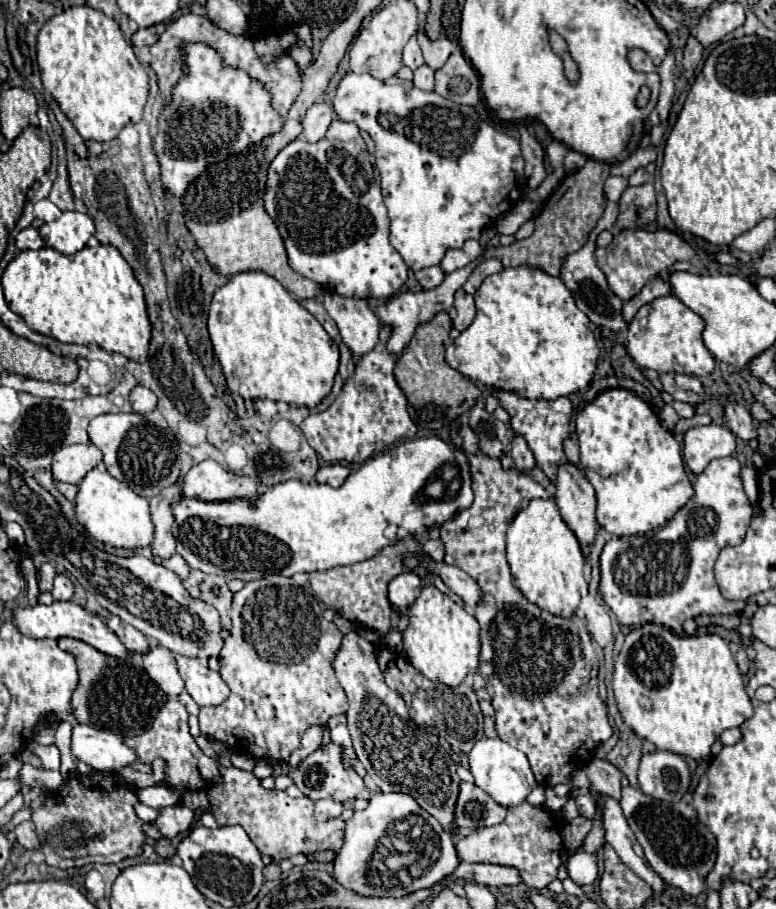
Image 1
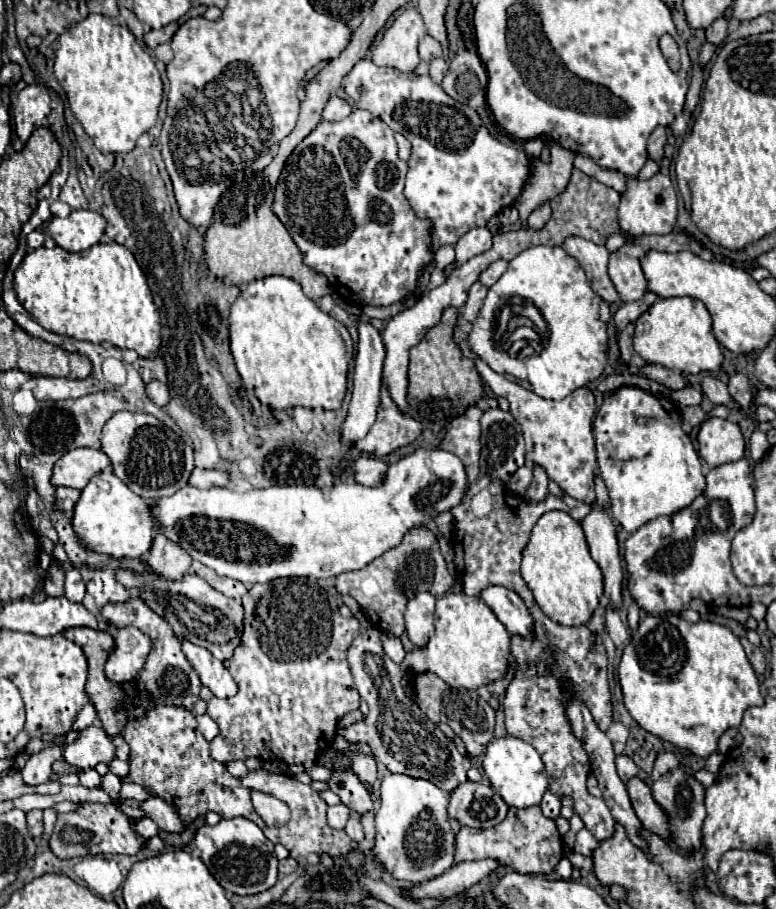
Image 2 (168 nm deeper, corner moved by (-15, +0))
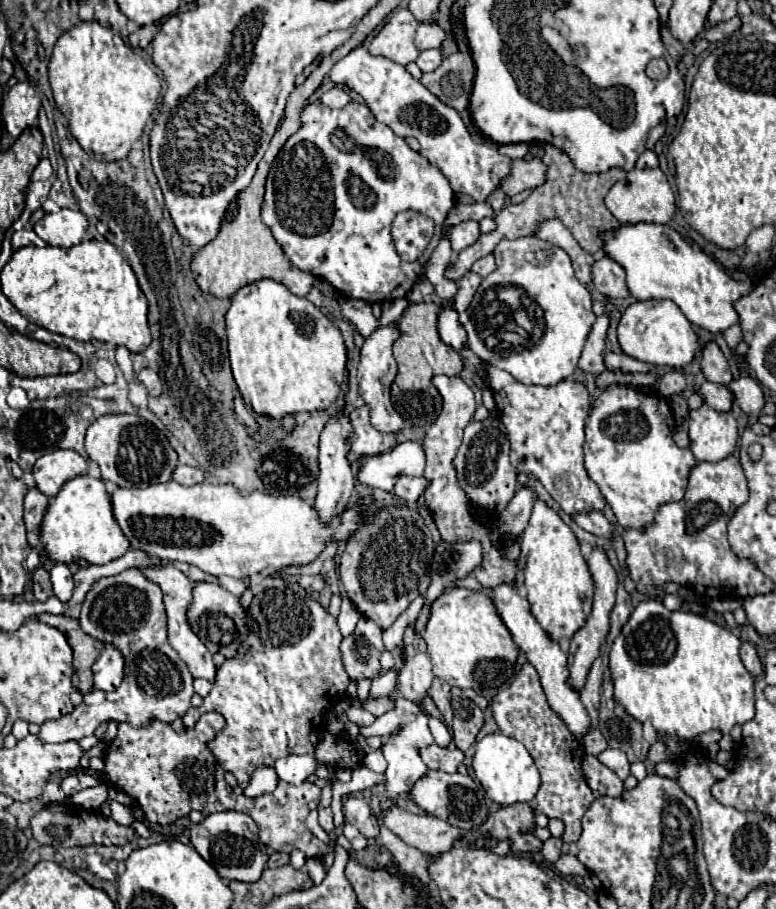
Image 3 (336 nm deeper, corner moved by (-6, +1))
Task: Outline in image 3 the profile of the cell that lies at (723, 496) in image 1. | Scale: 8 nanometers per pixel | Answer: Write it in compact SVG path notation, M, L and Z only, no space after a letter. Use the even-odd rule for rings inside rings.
M729 455L717 463L701 461L697 463L689 473L689 483L685 497L675 503L663 503L657 513L655 521L643 529L627 529L623 533L623 541L627 547L627 567L631 571L631 579L637 583L637 591L647 595L663 595L661 585L667 581L679 583L683 587L693 589L695 593L701 593L705 597L751 597L757 593L757 587L753 591L753 567L749 561L739 559L727 541L727 521L735 513L735 507L747 501L747 481L741 469L741 463L737 457Z

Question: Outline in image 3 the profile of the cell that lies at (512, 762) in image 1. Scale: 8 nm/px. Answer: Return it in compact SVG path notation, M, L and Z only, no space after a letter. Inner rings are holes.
M495 731L491 735L485 735L475 745L473 755L473 771L479 783L483 785L487 797L499 805L515 805L515 803L529 803L535 797L535 791L539 789L539 771L527 753L525 745L519 743L513 737L503 735L501 731Z

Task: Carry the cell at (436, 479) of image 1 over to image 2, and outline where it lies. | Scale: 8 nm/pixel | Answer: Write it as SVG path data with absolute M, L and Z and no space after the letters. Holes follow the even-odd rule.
M418 448L416 452L400 458L398 462L390 464L388 466L388 472L384 476L384 482L376 488L364 488L352 480L346 480L346 482L338 482L334 484L328 492L324 492L322 488L318 486L304 486L304 484L292 484L292 486L270 486L270 488L262 488L262 490L246 490L246 492L236 492L236 490L230 490L230 488L208 488L208 490L200 490L200 488L192 488L192 486L186 486L182 488L180 492L176 492L174 496L170 498L160 498L158 500L158 506L152 508L152 514L154 518L158 520L158 526L164 530L164 534L170 538L170 540L176 540L184 550L188 550L188 554L206 564L208 568L212 568L216 574L220 576L228 576L228 578L234 578L234 580L240 580L244 584L256 584L256 582L270 582L274 578L284 578L284 576L308 576L308 578L330 578L330 576L338 576L338 574L344 574L344 572L354 572L354 570L360 570L364 566L368 566L372 560L376 560L378 556L382 556L384 552L396 548L404 534L412 528L420 528L420 526L426 526L428 520L434 520L440 512L450 512L454 506L458 506L462 502L462 498L466 496L468 492L468 474L466 474L466 468L464 464L460 462L460 458L452 452L446 452L442 448Z

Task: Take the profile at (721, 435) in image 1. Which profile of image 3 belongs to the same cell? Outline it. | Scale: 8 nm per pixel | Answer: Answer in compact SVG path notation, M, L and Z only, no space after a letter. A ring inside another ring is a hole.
M707 403L689 413L687 419L691 453L697 461L721 461L735 451L737 421L731 413L711 411Z

